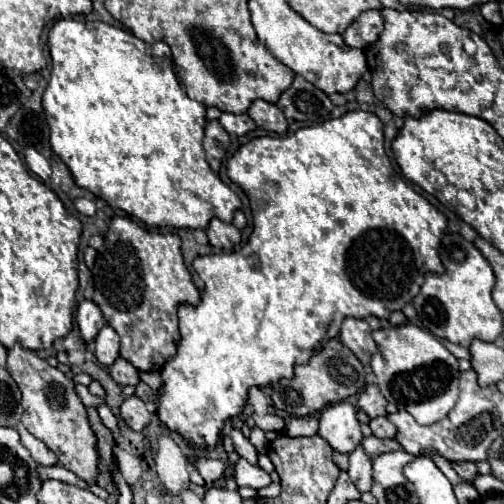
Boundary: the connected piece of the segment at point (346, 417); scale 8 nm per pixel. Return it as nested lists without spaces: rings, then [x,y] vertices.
[[[349,402],[331,404],[321,412],[319,434],[331,444],[333,450],[349,454],[363,440],[357,408]]]

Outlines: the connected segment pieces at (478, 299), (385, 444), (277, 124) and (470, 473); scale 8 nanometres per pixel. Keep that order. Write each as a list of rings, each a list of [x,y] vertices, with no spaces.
[[[445,232],[439,246],[439,258],[443,260],[445,274],[428,272],[421,292],[413,300],[417,316],[423,322],[423,328],[427,328],[437,338],[445,338],[465,348],[475,338],[493,342],[503,332],[503,318],[501,310],[491,300],[495,276],[489,262],[475,248],[473,242],[465,240],[457,232]]]
[[[375,436],[365,438],[361,444],[363,444],[365,452],[367,452],[371,458],[375,458],[375,456],[379,456],[379,454],[385,454],[385,452],[395,452],[395,450],[401,448],[397,440],[383,440],[383,438],[375,438]]]
[[[255,100],[251,104],[251,108],[247,110],[247,114],[253,118],[253,122],[267,130],[267,132],[275,132],[275,134],[285,134],[287,132],[287,118],[283,116],[283,112],[271,104],[271,102],[265,102],[265,100]]]
[[[455,462],[452,463],[453,469],[459,474],[460,477],[466,480],[473,480],[477,475],[478,471],[476,465],[471,462]]]

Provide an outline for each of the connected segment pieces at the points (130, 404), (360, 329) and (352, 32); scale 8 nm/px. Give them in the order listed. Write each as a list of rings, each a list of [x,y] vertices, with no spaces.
[[[137,396],[125,398],[125,402],[121,404],[121,416],[127,422],[127,426],[137,430],[137,432],[143,430],[151,420],[151,414],[149,414],[145,402],[141,398],[137,398]]]
[[[345,318],[341,324],[339,340],[363,362],[369,364],[371,356],[377,352],[377,344],[371,338],[371,328],[365,320]]]
[[[365,10],[347,26],[343,40],[347,46],[363,50],[379,38],[381,30],[383,30],[383,18],[379,10]]]

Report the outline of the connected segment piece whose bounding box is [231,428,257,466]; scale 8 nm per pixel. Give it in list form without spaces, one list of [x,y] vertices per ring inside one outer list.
[[[233,428],[233,430],[231,430],[231,440],[233,440],[233,444],[235,444],[235,452],[237,452],[241,458],[245,458],[249,464],[255,466],[255,464],[257,464],[257,450],[255,450],[255,446],[249,442],[249,438],[245,438],[241,430]]]

